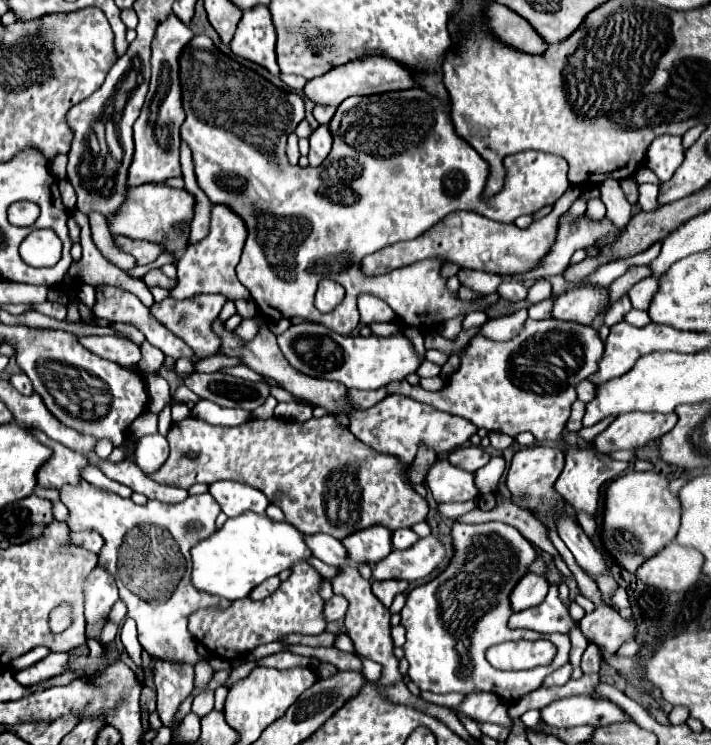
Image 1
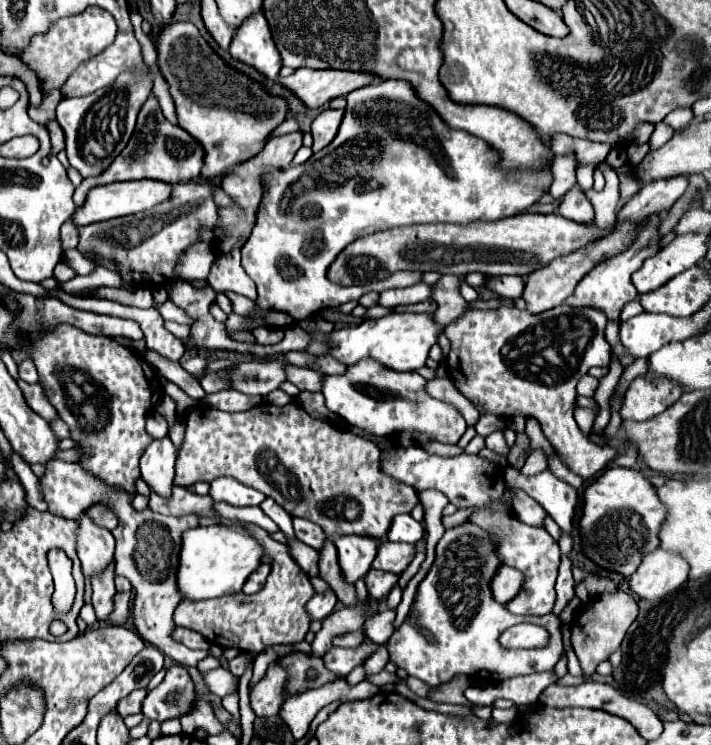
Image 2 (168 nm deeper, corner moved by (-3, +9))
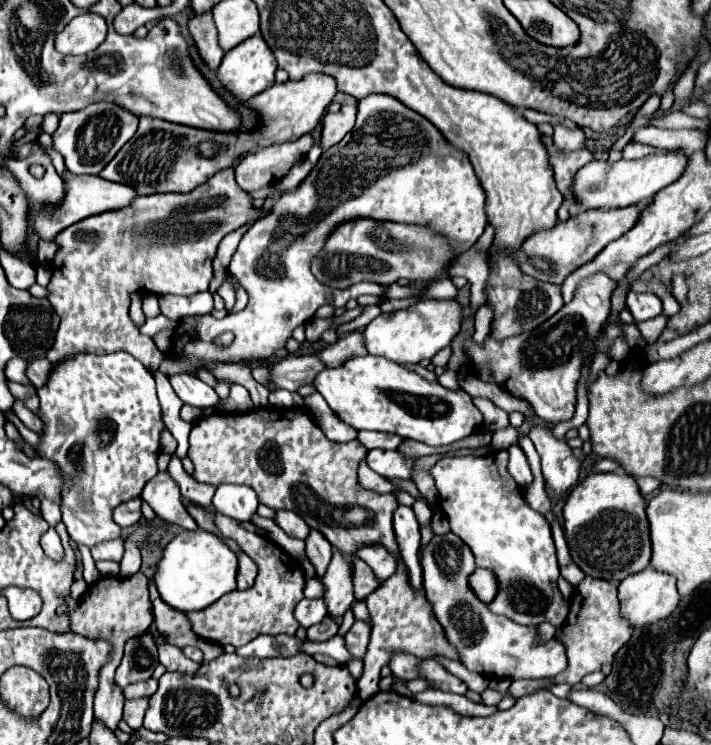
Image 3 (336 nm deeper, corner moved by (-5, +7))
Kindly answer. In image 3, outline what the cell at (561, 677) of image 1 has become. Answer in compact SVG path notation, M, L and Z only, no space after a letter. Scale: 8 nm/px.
M422 658L418 660L418 674L428 680L430 684L434 684L436 690L444 690L444 692L454 692L454 694L466 694L468 686L458 680L456 676L452 676L442 664L438 664L432 658Z

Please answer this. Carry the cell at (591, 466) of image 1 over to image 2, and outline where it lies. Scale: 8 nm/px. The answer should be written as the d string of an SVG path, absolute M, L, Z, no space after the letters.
M568 304L546 310L546 314L530 314L528 310L518 308L498 308L498 310L468 310L460 322L444 328L446 336L452 342L448 354L448 374L454 380L454 386L464 394L480 414L494 416L524 416L536 418L542 426L544 436L556 448L560 460L578 474L586 484L606 468L610 460L616 458L612 446L596 446L590 438L578 428L572 412L576 402L576 384L592 366L608 366L610 362L610 344L604 338L608 318L598 310L576 310Z

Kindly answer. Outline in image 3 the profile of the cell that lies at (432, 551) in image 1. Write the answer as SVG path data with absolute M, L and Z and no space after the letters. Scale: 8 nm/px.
M366 546L366 548L360 548L356 552L356 556L360 560L364 560L372 568L376 580L380 580L380 582L386 580L388 576L392 576L392 572L396 568L396 556L392 556L390 552L386 552L382 546Z

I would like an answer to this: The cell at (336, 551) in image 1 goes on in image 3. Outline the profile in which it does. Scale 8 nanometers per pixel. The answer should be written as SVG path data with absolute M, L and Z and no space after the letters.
M276 510L274 522L276 522L288 536L294 536L294 538L300 538L300 540L304 540L304 538L308 536L308 530L310 530L310 528L306 528L306 522L304 522L298 514L294 514L294 512L290 512L290 510Z

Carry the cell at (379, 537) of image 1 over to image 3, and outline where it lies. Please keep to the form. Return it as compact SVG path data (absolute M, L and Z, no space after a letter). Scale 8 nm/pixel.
M334 552L330 568L320 578L324 584L324 602L328 608L328 616L340 618L350 604L354 602L354 590L350 584L350 560L352 556L342 556Z

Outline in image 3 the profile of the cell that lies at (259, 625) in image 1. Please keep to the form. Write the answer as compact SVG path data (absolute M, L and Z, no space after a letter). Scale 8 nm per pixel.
M216 512L216 526L226 536L232 538L242 552L246 552L258 566L258 576L252 588L248 590L236 590L228 592L220 600L216 600L210 608L202 612L190 612L188 620L192 622L192 628L198 636L216 642L216 644L232 644L236 648L244 646L252 638L260 634L294 634L298 630L298 622L294 620L294 606L304 598L304 572L300 562L290 556L288 552L282 552L282 548L246 528L242 528L238 522L228 520L228 516L222 516Z

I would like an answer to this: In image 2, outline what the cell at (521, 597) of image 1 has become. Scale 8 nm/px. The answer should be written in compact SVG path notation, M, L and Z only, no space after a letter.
M504 564L500 568L500 574L496 574L496 584L492 584L492 590L500 604L508 604L512 598L518 596L522 586L524 586L524 574Z

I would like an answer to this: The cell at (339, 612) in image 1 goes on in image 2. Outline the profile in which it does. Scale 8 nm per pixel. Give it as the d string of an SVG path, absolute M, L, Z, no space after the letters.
M332 590L322 592L322 594L316 594L308 602L308 614L312 614L314 620L324 620L326 616L330 616L334 612L336 602L338 602L338 598L336 598L336 594Z

